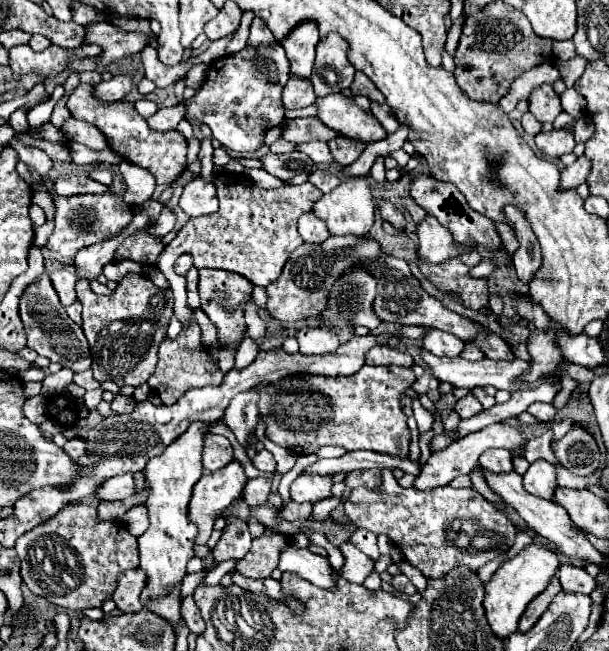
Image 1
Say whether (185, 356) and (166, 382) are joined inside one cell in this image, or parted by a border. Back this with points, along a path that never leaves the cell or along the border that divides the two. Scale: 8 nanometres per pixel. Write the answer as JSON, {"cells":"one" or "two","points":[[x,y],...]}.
{"cells":"one","points":[[177,365]]}

